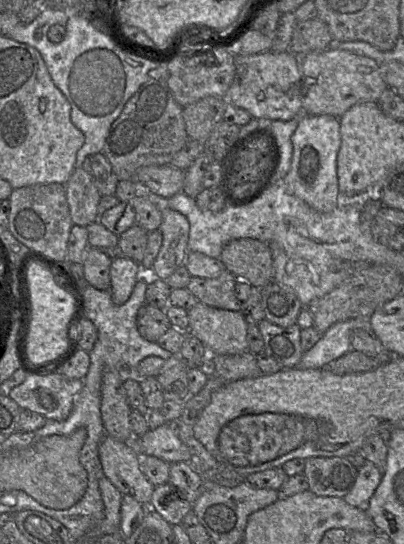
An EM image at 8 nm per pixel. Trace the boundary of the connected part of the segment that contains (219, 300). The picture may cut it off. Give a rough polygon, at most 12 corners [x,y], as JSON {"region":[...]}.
{"region":[[191,277],[187,289],[208,306],[240,311],[237,278]]}

